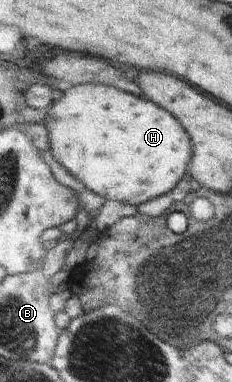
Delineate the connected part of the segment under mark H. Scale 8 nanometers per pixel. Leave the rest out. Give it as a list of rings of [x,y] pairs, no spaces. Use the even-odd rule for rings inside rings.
[[[103,84],[75,85],[50,106],[44,124],[53,157],[104,200],[141,205],[169,193],[191,161],[189,135],[165,109]]]

